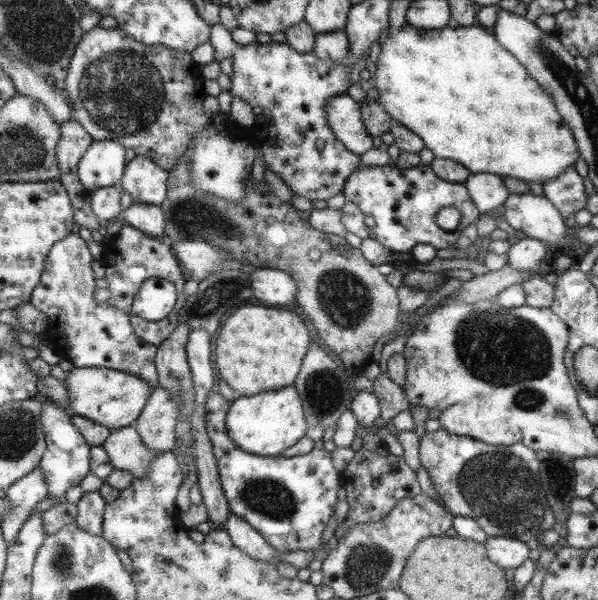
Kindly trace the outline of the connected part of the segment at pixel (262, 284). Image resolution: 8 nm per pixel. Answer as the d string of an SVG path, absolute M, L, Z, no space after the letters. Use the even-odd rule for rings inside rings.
M256 269L248 275L252 295L264 305L286 305L295 301L295 280L278 269Z

